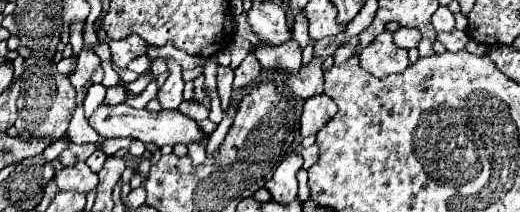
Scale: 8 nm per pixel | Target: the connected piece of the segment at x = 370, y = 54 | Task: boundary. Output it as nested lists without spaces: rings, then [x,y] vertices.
[[[383,32],[371,42],[359,56],[361,68],[375,78],[387,78],[389,74],[403,72],[409,66],[407,50],[395,50],[391,42],[391,32]]]

